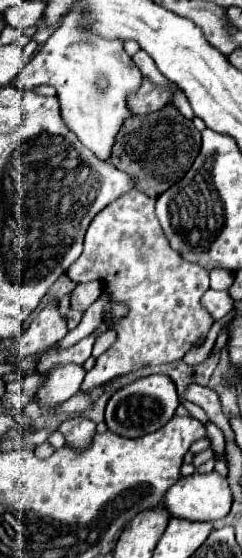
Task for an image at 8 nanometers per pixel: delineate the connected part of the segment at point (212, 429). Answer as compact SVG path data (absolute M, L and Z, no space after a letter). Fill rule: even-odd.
M206 423L206 429L208 429L208 435L210 435L214 447L216 447L218 451L222 451L222 449L224 449L224 433L222 433L214 423Z

